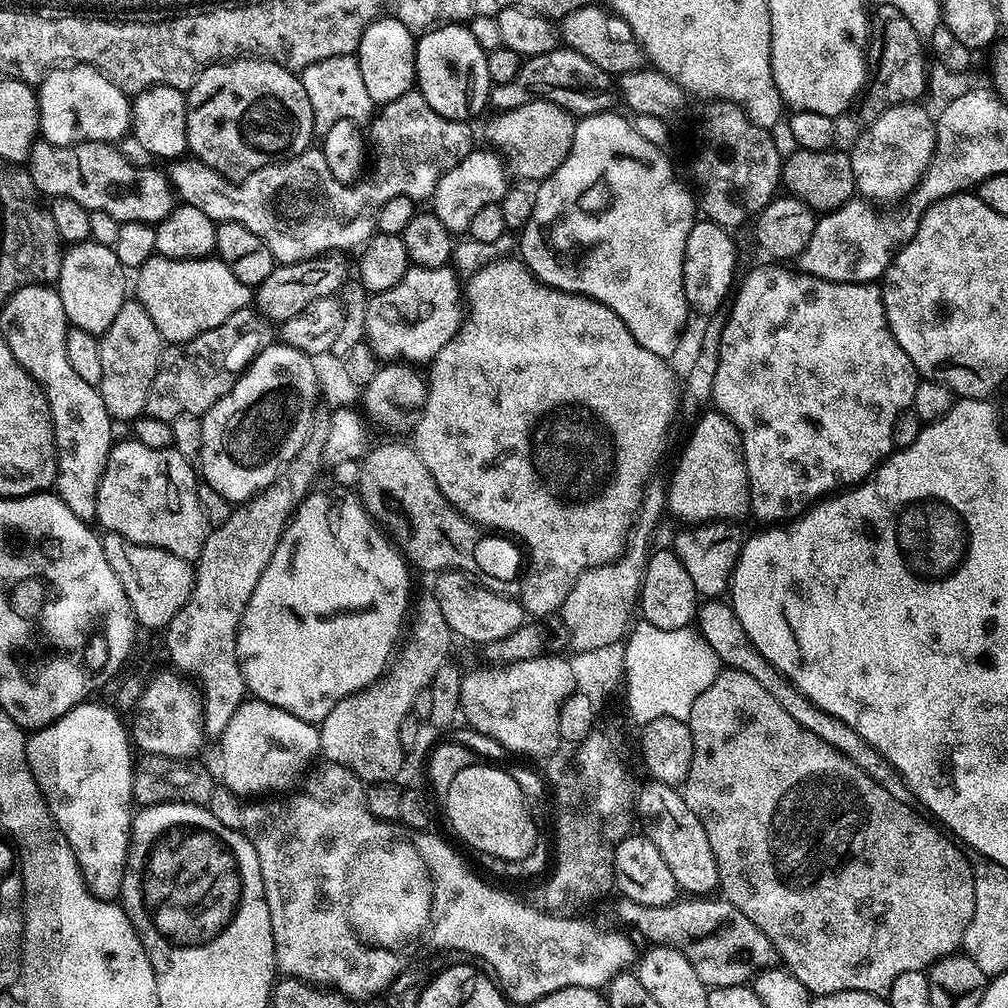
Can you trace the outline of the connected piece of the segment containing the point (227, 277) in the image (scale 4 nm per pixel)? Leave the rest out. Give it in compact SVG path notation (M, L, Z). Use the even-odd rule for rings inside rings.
M154 255L138 269L136 276L136 292L135 299L140 301L140 305L146 310L146 314L150 314L150 318L154 321L154 326L158 326L158 334L168 344L181 344L190 338L194 338L198 334L202 334L206 330L214 330L214 326L222 326L222 322L226 322L226 318L230 318L230 314L234 314L238 310L249 307L254 300L254 292L251 287L242 282L238 282L238 278L234 278L234 274L230 274L230 270L218 258L205 258L203 260L171 260L162 255Z

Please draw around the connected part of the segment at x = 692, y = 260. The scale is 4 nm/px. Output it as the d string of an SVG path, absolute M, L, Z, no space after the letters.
M703 218L697 219L690 230L690 238L686 238L684 255L684 289L689 309L693 313L711 314L725 307L733 291L732 279L736 276L736 244L732 241L732 236L733 233L729 229Z

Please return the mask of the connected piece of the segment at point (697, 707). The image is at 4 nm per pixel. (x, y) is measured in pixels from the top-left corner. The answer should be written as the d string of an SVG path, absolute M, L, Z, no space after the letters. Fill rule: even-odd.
M733 668L722 670L714 682L710 682L710 686L706 686L706 690L694 698L694 710L690 710L686 723L694 738L694 758L690 762L690 774L682 785L682 795L686 806L698 814L698 822L702 822L706 838L710 838L710 850L714 850L714 858L718 862L719 891L723 899L742 910L742 914L746 914L746 918L750 918L750 922L754 922L754 926L758 926L766 938L770 938L783 967L792 972L813 997L829 996L835 992L873 992L876 996L884 996L890 986L894 986L894 978L898 978L898 974L925 971L936 960L953 955L963 945L966 926L970 926L970 918L974 918L976 901L973 861L964 857L965 849L955 839L945 835L931 819L923 820L919 816L921 813L911 803L903 804L890 798L882 786L862 774L862 770L834 750L834 746L798 726L798 722L794 722L794 718L782 710L778 698L774 698L766 686L745 672Z

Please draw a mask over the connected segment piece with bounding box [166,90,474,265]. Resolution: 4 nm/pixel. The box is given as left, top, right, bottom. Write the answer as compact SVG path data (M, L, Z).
M419 90L402 94L402 98L394 98L394 102L383 105L375 113L371 121L372 140L376 143L376 173L369 180L357 179L345 182L330 174L330 166L326 166L326 158L319 147L307 148L302 154L289 156L279 162L264 162L245 180L235 184L227 180L220 172L211 168L211 163L200 158L181 158L167 169L166 175L179 199L190 206L198 206L202 214L222 224L244 224L246 230L258 234L266 246L270 246L270 254L277 265L293 264L322 256L326 252L337 250L359 249L374 234L376 211L382 202L390 202L390 198L409 196L417 202L427 201L440 181L440 175L448 171L473 151L472 132L463 120L442 118L426 98L422 98Z

